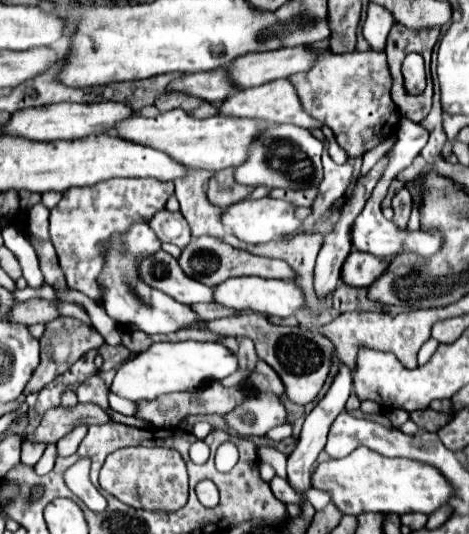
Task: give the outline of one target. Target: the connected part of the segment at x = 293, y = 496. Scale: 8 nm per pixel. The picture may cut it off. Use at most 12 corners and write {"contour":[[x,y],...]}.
{"contour":[[273,477],[271,491],[283,503],[301,505],[301,497],[281,477]]}

